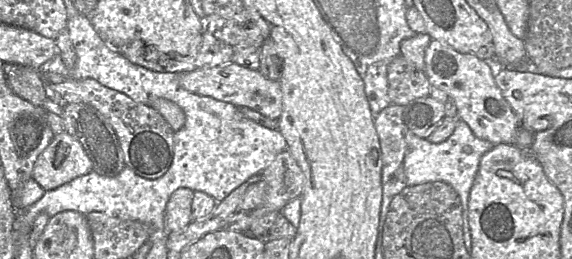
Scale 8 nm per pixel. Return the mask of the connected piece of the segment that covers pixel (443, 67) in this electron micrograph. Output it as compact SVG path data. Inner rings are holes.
M431 40L424 62L424 72L431 86L444 91L454 101L457 117L465 121L478 138L493 144L515 144L519 120L496 85L492 67L486 61L460 53L441 41Z

